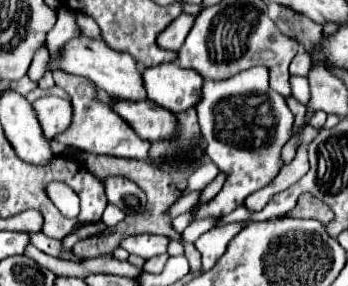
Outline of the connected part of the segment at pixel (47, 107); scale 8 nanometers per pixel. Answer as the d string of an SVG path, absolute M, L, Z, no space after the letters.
M44 96L32 104L36 108L40 126L46 138L54 138L66 132L72 124L72 104L58 96Z

